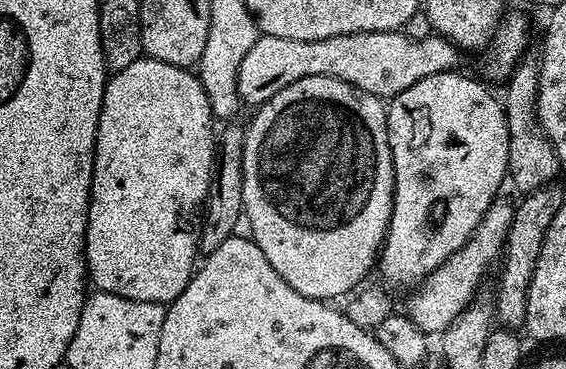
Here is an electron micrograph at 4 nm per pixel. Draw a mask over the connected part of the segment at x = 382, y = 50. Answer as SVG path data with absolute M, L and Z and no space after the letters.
M404 31L352 33L314 41L261 35L255 47L247 51L246 58L239 65L237 96L252 107L260 107L279 91L283 91L283 87L299 83L299 79L307 79L311 75L327 75L343 79L376 97L392 99L407 91L407 87L419 83L419 79L456 70L457 56L457 46L446 37L432 35L412 40Z

